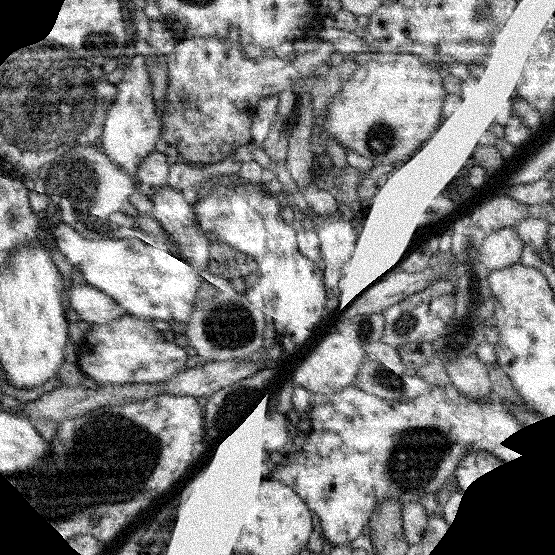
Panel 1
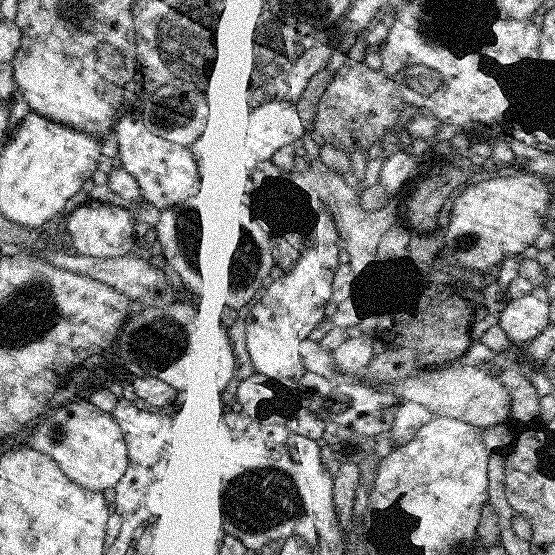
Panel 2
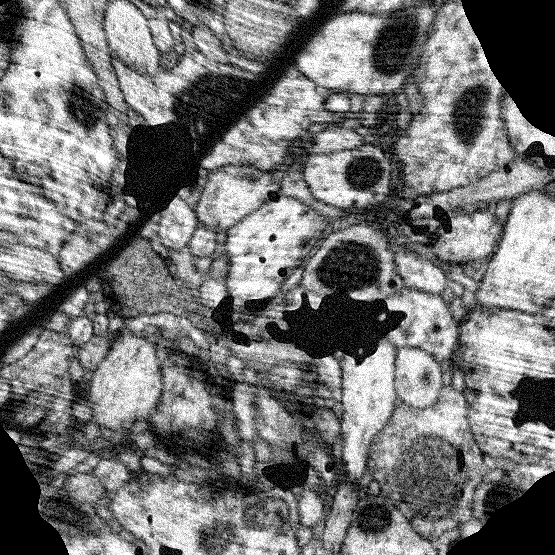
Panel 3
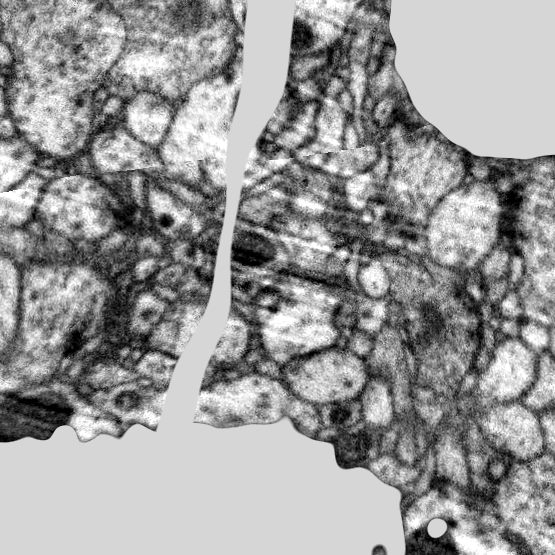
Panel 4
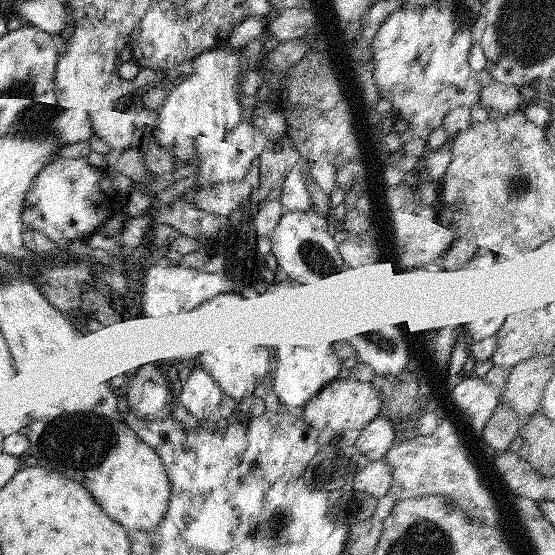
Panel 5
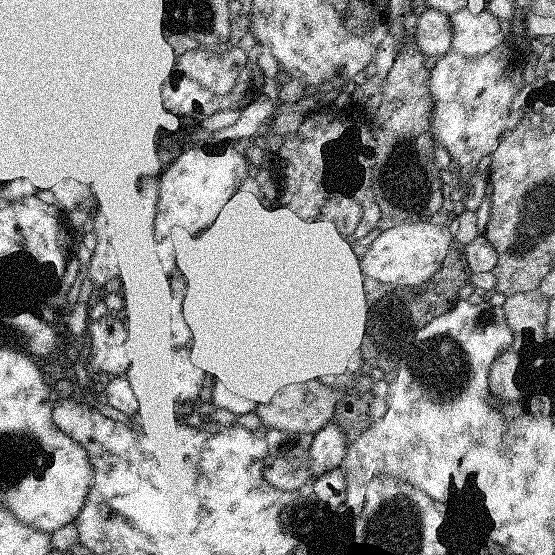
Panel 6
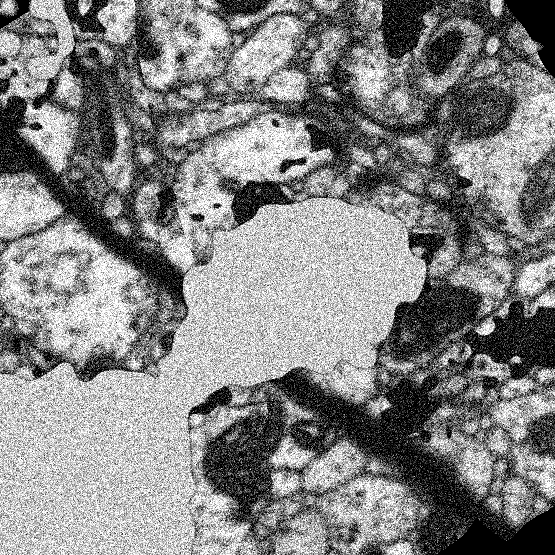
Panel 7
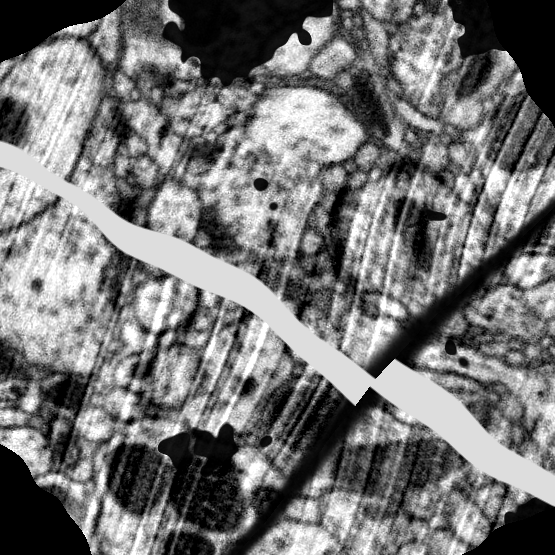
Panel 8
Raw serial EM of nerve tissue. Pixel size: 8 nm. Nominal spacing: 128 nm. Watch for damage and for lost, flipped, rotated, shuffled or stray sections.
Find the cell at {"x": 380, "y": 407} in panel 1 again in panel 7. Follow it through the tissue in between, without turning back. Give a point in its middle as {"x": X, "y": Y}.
{"x": 78, "y": 287}

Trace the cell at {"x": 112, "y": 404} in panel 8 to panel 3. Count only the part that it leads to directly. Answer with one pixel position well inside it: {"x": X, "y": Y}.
{"x": 179, "y": 219}

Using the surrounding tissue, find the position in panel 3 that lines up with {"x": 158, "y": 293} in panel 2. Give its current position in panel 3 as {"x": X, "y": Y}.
{"x": 388, "y": 206}

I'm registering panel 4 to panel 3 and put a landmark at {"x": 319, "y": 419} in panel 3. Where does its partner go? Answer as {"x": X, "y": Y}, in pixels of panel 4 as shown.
{"x": 298, "y": 138}

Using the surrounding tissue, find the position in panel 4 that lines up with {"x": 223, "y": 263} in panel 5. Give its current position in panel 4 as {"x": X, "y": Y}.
{"x": 194, "y": 282}

